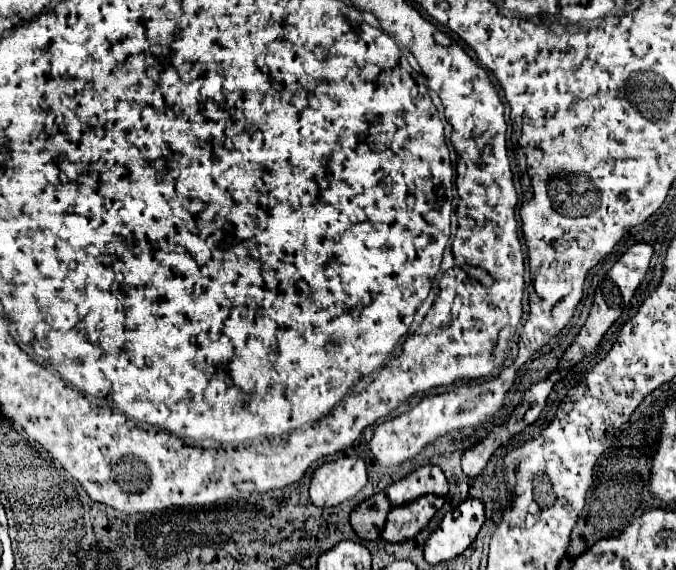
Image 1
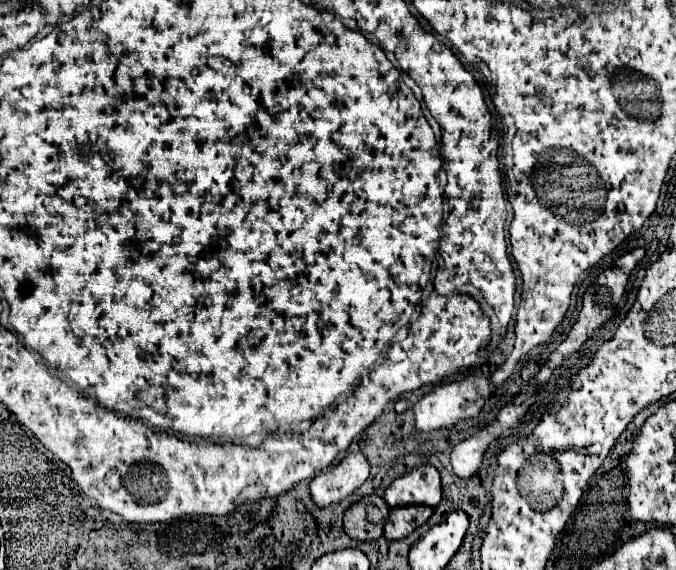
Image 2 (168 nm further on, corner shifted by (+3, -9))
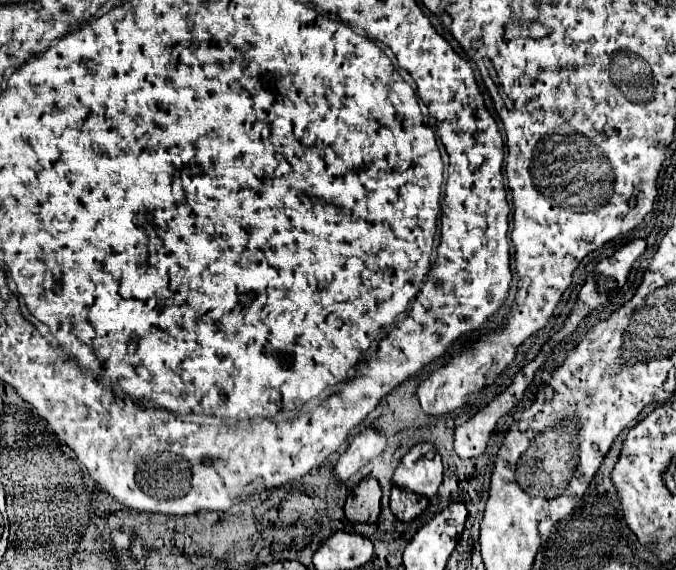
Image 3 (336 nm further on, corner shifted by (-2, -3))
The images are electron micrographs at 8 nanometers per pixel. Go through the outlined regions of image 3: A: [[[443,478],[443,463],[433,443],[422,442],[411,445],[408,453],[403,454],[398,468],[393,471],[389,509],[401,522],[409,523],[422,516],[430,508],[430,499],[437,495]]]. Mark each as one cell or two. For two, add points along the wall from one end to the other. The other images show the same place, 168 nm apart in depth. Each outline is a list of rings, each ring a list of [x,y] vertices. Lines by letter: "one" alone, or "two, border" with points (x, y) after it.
A: two, border (393, 486), (423, 494), (429, 499)

